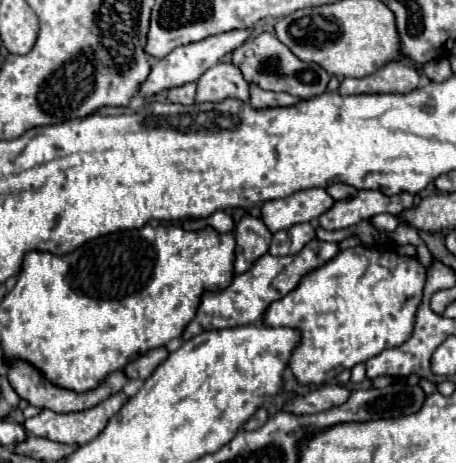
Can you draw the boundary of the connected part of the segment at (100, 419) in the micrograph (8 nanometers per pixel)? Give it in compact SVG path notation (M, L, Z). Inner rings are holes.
M116 393L106 401L78 413L54 413L42 409L36 417L24 421L24 429L36 437L52 439L66 445L84 445L92 441L108 423L108 419L124 405L126 395Z

